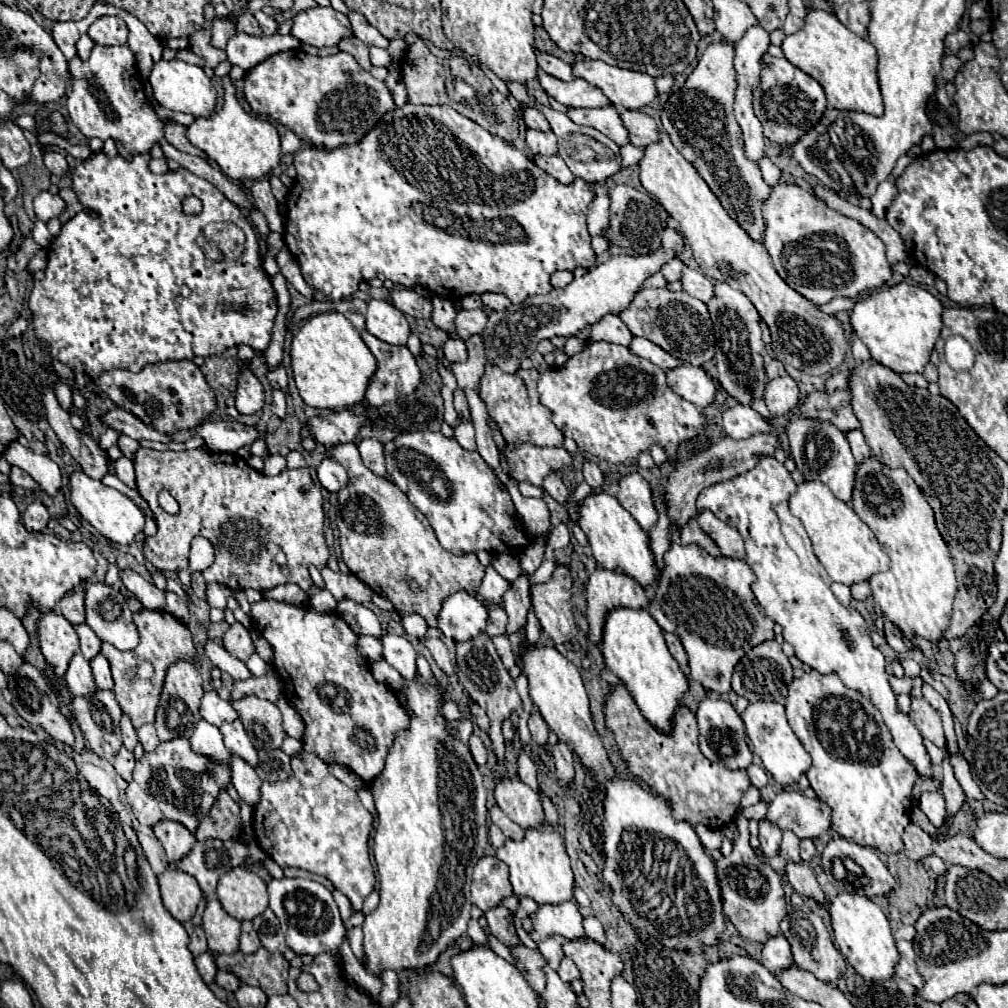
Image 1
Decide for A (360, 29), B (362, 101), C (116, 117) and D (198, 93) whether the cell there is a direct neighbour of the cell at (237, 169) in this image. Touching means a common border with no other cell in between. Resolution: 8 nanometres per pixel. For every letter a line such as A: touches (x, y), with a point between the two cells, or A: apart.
A: apart
B: touches (266, 118)
C: touches (226, 175)
D: touches (206, 117)

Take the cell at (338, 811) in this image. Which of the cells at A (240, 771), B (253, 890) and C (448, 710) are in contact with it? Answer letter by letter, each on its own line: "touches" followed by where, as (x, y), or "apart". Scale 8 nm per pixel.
A: touches (260, 794)
B: apart
C: apart

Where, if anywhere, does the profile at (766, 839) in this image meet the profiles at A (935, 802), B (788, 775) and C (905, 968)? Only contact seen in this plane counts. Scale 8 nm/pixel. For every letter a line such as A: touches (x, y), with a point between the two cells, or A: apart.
A: apart
B: apart
C: apart

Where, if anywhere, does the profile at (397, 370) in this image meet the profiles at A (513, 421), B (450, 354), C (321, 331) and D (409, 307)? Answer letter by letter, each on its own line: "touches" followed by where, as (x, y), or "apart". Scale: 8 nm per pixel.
A: apart
B: apart
C: touches (374, 358)
D: apart

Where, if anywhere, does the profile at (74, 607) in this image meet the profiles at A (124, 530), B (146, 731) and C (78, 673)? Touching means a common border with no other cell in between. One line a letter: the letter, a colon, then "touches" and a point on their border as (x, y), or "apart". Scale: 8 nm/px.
A: apart
B: apart
C: apart

